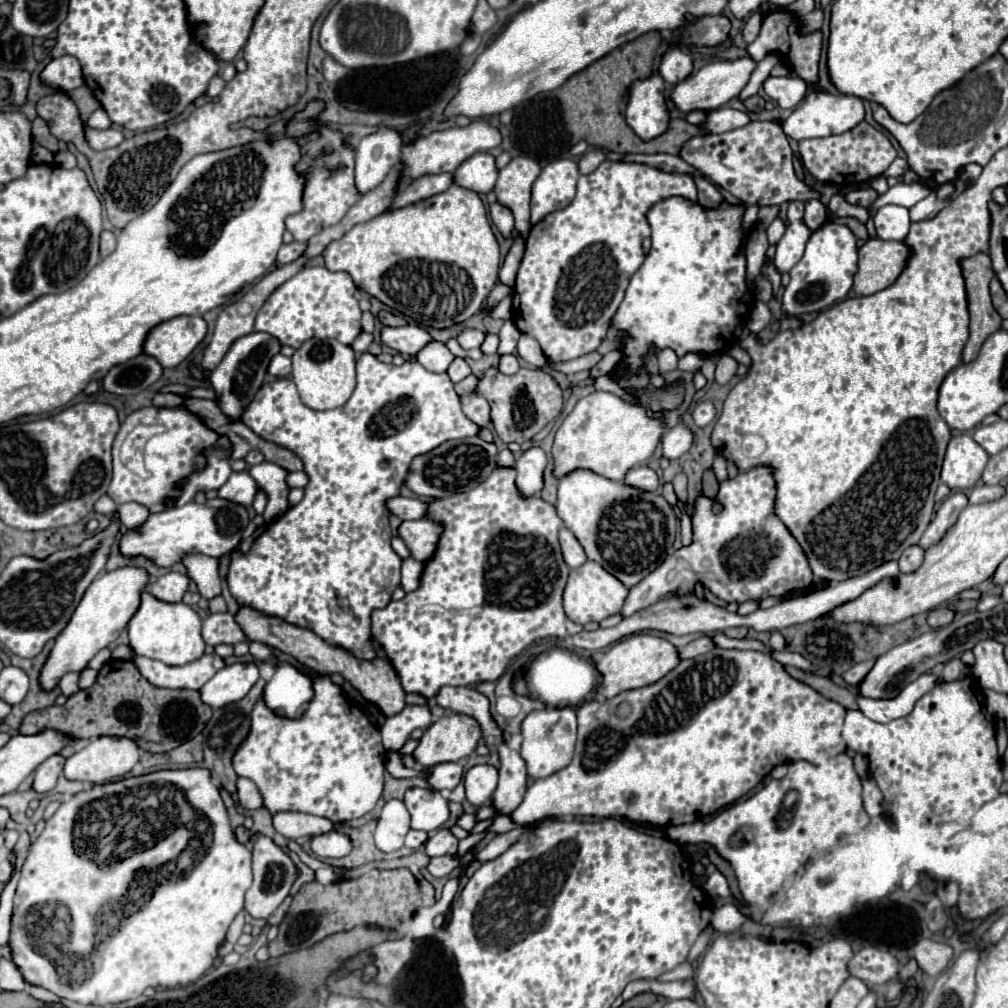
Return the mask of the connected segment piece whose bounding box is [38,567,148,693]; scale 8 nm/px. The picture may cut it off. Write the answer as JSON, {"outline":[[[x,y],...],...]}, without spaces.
{"outline":[[[124,567],[96,577],[92,585],[86,589],[74,615],[70,617],[70,623],[56,637],[46,663],[40,667],[38,687],[46,693],[52,691],[66,673],[82,671],[100,649],[116,641],[116,637],[128,625],[130,617],[136,613],[140,605],[140,593],[146,589],[146,583],[148,583],[148,573],[138,567]]]}

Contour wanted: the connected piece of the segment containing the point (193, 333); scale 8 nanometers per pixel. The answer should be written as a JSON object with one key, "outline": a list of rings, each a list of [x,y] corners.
{"outline":[[[174,317],[150,329],[142,351],[154,355],[162,367],[176,367],[206,335],[206,321],[202,317]]]}

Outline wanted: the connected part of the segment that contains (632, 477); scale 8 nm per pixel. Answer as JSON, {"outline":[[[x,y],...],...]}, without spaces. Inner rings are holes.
{"outline":[[[638,465],[626,473],[624,483],[630,487],[638,487],[642,491],[656,491],[658,489],[658,475],[650,467]]]}

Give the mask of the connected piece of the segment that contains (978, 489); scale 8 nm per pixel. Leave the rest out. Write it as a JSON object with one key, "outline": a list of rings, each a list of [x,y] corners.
{"outline":[[[976,485],[970,493],[970,503],[988,503],[1004,495],[1002,485]]]}

